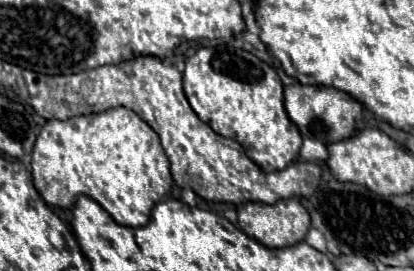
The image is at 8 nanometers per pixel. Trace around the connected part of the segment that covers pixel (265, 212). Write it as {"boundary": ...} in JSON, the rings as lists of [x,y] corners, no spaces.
{"boundary":[[[283,198],[277,200],[275,204],[247,202],[237,208],[237,214],[239,214],[239,228],[267,248],[283,248],[283,246],[301,242],[311,224],[307,210],[301,206],[301,202],[297,198],[287,198],[287,204]]]}

